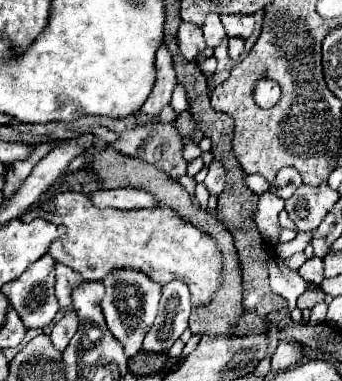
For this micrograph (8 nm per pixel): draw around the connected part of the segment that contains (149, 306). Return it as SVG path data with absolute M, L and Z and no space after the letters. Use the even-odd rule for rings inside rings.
M119 269L119 271L109 273L103 279L103 285L107 291L105 291L101 307L103 307L107 327L113 333L113 337L123 345L125 355L133 357L141 351L143 337L149 333L149 329L155 321L157 305L161 299L161 285L157 285L155 281L151 281L143 273L131 271L131 269Z

